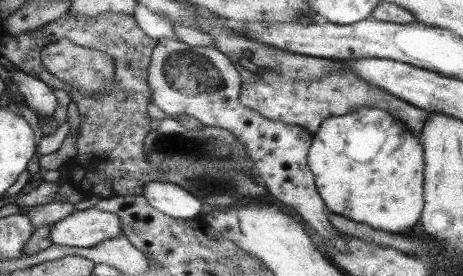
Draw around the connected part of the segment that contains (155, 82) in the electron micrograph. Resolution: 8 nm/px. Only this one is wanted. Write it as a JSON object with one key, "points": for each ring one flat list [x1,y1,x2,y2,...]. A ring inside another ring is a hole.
{"points":[[160,38,158,46,150,56,150,92,154,93,152,102,168,116,190,115,199,120,205,127,216,126,230,130,246,146,250,161,258,172,268,192,280,202,292,206,323,238,342,252,347,245,340,239,330,222,327,205,315,184,315,173,307,164,314,135,298,125,270,120,260,115,256,109,240,103,240,86,242,77,239,68,219,49,212,46,188,46,174,38]]}

